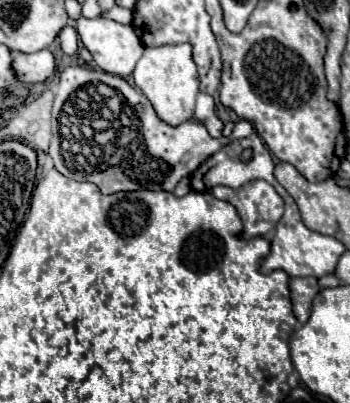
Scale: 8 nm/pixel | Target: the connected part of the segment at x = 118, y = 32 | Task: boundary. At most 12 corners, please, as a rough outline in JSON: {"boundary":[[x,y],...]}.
{"boundary":[[77,20],[93,62],[127,78],[143,54],[131,24]]}

